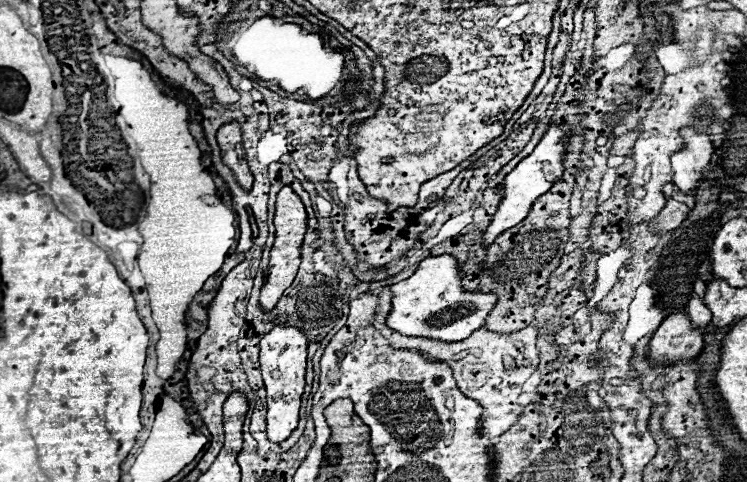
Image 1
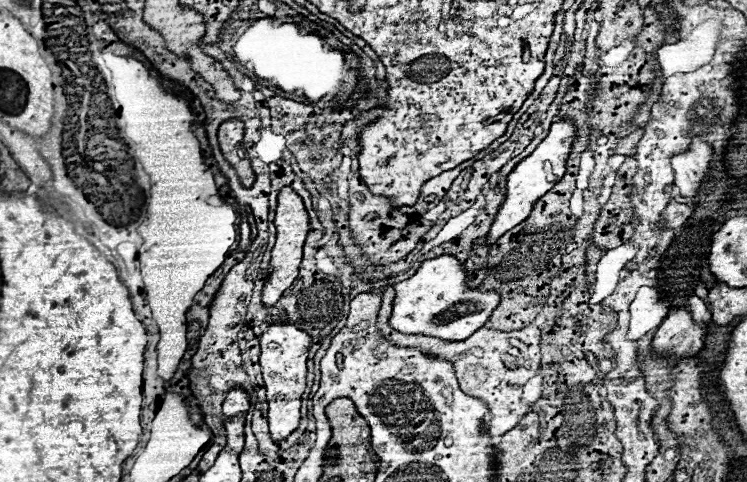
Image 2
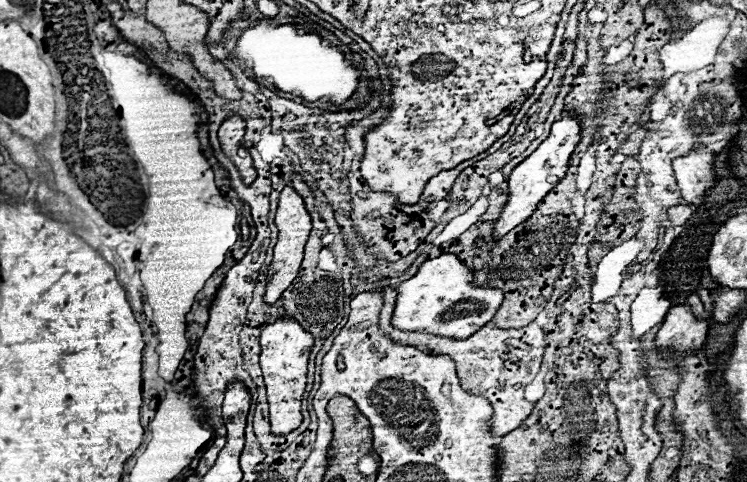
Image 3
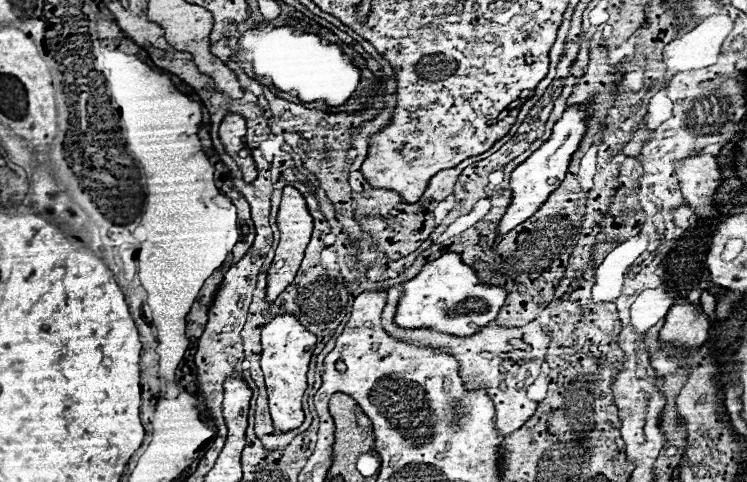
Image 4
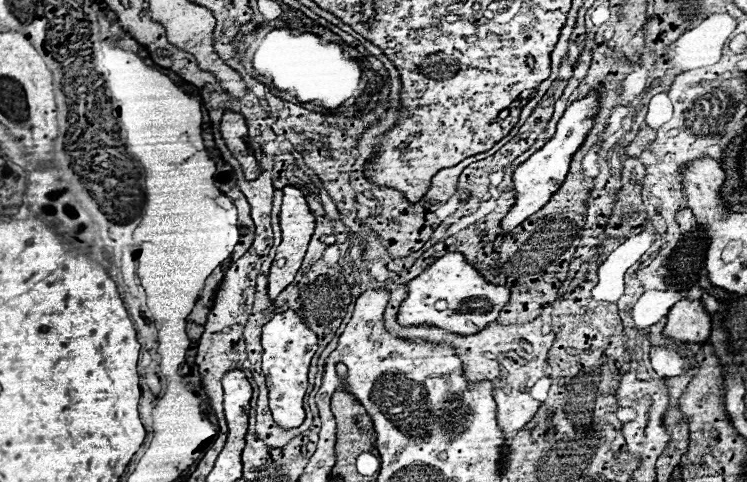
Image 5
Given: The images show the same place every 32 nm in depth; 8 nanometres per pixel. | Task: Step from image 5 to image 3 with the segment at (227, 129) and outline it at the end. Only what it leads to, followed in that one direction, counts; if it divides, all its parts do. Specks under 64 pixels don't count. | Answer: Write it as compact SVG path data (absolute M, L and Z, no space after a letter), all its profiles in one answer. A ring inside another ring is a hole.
M232 116L232 118L224 120L222 126L220 126L220 130L218 130L218 140L220 140L220 144L222 144L222 150L224 150L224 154L226 154L234 164L236 164L236 160L240 158L240 156L236 156L236 154L238 154L238 148L242 148L244 128L246 128L244 120L242 120L240 116Z

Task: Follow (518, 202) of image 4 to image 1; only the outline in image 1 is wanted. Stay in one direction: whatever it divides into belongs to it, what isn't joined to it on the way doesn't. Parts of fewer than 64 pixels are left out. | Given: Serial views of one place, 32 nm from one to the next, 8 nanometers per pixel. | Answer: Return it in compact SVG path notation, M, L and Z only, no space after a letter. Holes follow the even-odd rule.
M550 126L548 132L542 136L542 140L536 144L536 148L532 150L532 154L528 154L524 160L518 162L518 166L506 174L504 178L504 194L502 194L502 202L496 210L496 214L492 216L492 222L488 224L488 228L484 230L482 236L482 246L490 246L496 236L500 236L502 232L510 230L512 226L516 226L518 222L522 222L530 210L530 206L534 204L534 200L542 194L546 194L552 184L560 178L562 174L562 156L566 152L566 140L568 140L568 128L562 126Z

